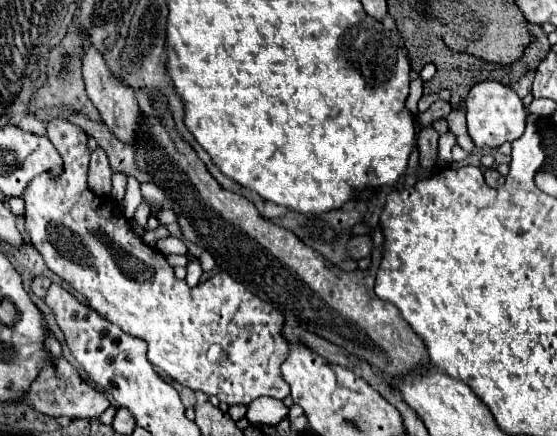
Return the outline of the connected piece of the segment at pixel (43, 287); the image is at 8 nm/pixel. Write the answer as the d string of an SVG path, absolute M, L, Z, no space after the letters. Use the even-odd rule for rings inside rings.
M35 277L33 283L31 283L31 289L33 289L33 293L35 293L39 299L45 299L49 285L51 285L51 279L47 279L47 277Z

